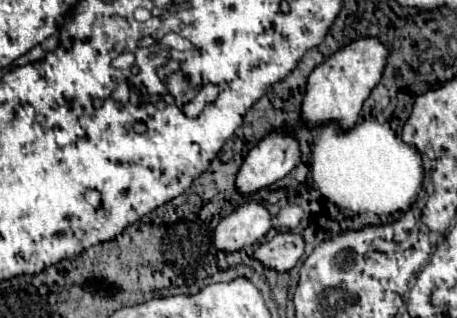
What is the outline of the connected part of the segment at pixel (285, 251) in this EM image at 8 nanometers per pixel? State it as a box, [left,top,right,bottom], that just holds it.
[255,233,305,271]

